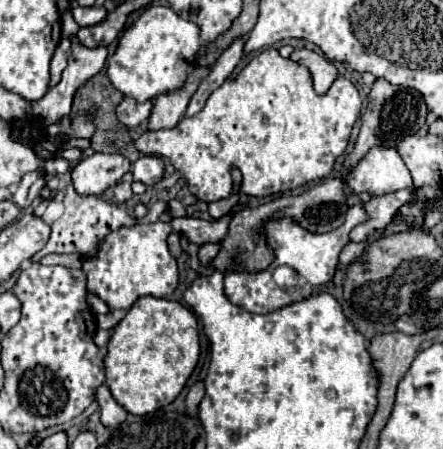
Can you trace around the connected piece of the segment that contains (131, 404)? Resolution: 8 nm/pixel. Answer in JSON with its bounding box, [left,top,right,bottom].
[105,297,199,415]

